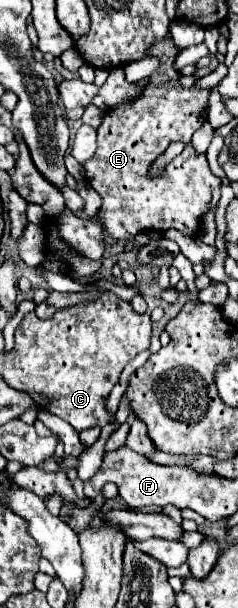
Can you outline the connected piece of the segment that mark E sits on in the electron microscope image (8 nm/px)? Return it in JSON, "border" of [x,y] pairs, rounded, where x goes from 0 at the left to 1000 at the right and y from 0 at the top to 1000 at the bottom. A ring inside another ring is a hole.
{"border":[[[697,59],[681,69],[630,79],[630,89],[681,99],[672,112],[630,125],[639,135],[563,168],[504,171],[437,188],[412,211],[412,243],[361,276],[361,299],[420,319],[429,342],[395,359],[336,359],[294,345],[269,345],[235,359],[252,391],[286,408],[336,414],[378,428],[420,428],[441,413],[437,382],[471,391],[555,395],[588,382],[655,378],[697,382],[714,375],[756,378],[782,388],[824,388],[857,352],[891,332],[891,306],[924,306],[916,289],[891,286],[857,253],[807,243],[807,220],[849,207],[866,164],[882,148],[765,145],[748,138],[756,122],[723,112],[731,95],[756,82],[723,63]],[[714,234],[773,234],[773,247],[731,260],[689,289],[630,296],[622,276],[664,253],[697,247]]]}

